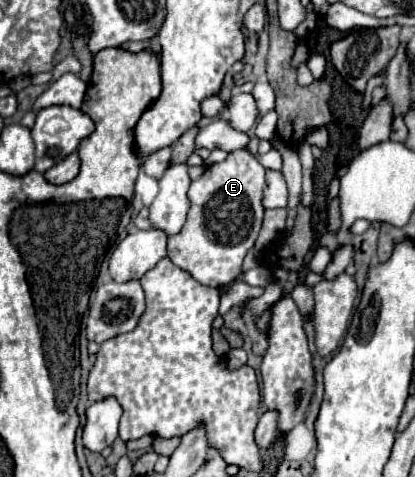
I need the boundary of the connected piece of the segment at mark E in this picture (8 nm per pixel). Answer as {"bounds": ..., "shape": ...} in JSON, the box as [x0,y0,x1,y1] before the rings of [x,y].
{"bounds":[167,149,265,287],"shape":[[[245,149],[231,151],[225,161],[209,165],[197,181],[191,181],[191,187],[189,187],[191,209],[187,213],[187,223],[183,225],[181,233],[169,237],[167,257],[181,269],[189,271],[201,285],[223,287],[223,285],[235,281],[241,273],[243,259],[245,259],[247,251],[253,249],[259,229],[261,229],[263,187],[265,187],[265,167]]]}

